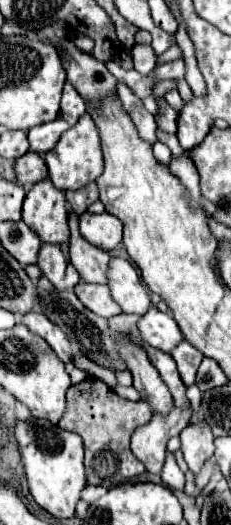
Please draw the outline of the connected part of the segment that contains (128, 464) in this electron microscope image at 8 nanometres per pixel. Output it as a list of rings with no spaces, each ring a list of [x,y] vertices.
[[[87,378],[67,390],[67,410],[57,426],[71,430],[83,438],[87,482],[93,486],[101,484],[105,488],[113,488],[145,472],[145,466],[133,456],[129,448],[129,440],[135,428],[149,422],[151,416],[153,410],[147,402],[125,400],[117,396],[99,378]]]

